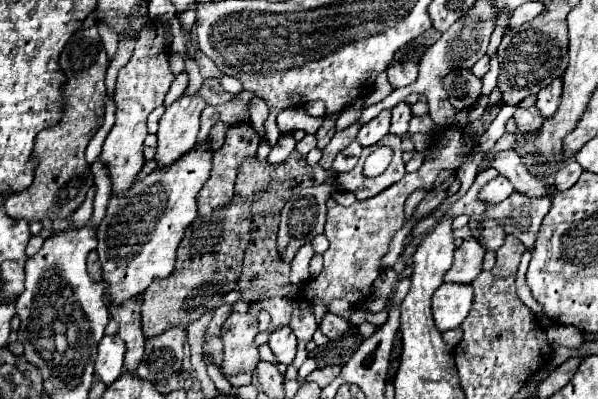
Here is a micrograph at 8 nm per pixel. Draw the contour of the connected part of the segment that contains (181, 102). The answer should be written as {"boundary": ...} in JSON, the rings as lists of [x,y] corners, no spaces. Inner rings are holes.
{"boundary":[[[197,94],[181,96],[177,102],[167,106],[157,130],[155,162],[159,168],[175,164],[195,146],[199,114],[205,106],[205,100]]]}

